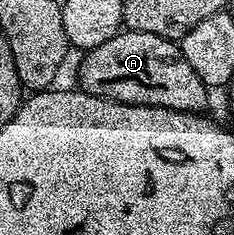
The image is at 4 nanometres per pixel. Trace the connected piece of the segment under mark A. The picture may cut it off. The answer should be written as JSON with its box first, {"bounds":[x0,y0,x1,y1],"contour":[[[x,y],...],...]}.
{"bounds":[79,30,210,113],"contour":[[[121,30],[114,38],[102,42],[102,46],[87,49],[83,56],[79,87],[91,96],[100,96],[104,100],[199,113],[210,95],[202,78],[198,78],[190,62],[186,62],[179,43],[158,34]]]}

